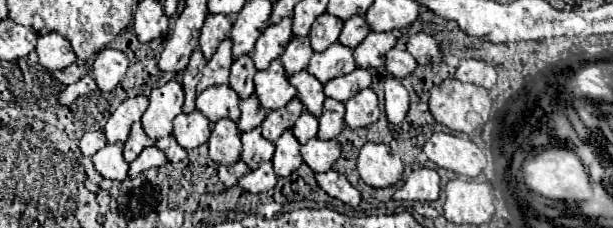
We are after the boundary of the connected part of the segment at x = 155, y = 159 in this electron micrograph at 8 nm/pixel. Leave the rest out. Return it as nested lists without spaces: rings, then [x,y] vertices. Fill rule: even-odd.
[[[145,147],[139,153],[139,157],[129,165],[129,177],[135,179],[143,171],[147,171],[151,167],[161,167],[163,163],[167,163],[167,159],[165,159],[165,155],[161,155],[161,149],[157,149],[157,147]]]

